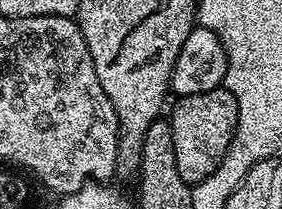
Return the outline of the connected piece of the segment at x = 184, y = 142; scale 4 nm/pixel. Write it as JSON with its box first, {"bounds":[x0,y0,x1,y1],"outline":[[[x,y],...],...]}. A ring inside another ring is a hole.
{"bounds":[170,88,238,184],"outline":[[[217,88],[180,98],[177,103],[170,121],[174,132],[174,156],[178,156],[178,176],[195,184],[206,180],[206,176],[210,176],[210,172],[214,172],[218,164],[222,164],[230,148],[230,140],[234,140],[238,124],[238,100],[234,100],[228,90]]]}

